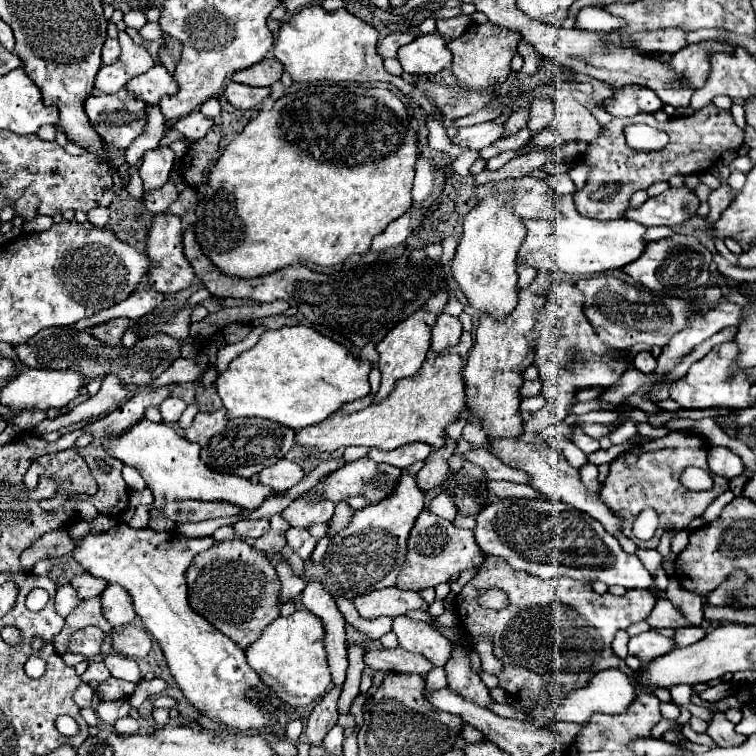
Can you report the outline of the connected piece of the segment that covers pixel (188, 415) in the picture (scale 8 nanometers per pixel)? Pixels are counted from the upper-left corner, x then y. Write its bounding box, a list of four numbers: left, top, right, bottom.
[178,403,200,430]

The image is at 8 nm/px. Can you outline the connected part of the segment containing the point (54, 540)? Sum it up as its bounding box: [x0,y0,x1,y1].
[21,531,73,571]

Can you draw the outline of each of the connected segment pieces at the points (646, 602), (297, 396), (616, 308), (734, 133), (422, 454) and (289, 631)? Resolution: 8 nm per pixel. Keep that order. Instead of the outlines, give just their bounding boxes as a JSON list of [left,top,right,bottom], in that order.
[[455,557,655,703],[215,325,371,431],[575,275,701,351],[573,105,743,219],[367,443,431,469],[245,609,331,707]]

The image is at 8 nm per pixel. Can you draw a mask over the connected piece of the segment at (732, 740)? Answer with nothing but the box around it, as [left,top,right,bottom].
[707,709,745,747]

